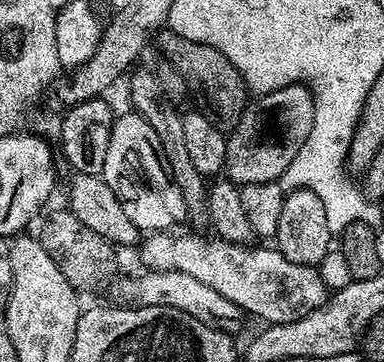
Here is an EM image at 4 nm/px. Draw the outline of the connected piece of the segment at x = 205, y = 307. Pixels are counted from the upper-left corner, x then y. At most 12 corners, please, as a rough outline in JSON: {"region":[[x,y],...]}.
{"region":[[186,272],[119,279],[132,306],[178,308],[236,332],[245,311]]}

